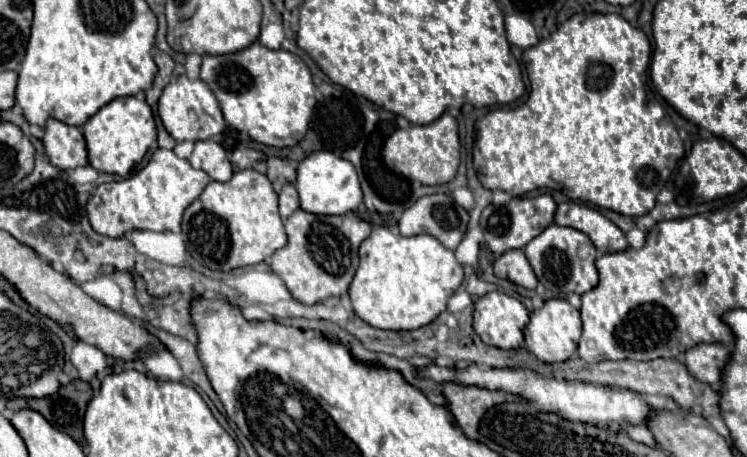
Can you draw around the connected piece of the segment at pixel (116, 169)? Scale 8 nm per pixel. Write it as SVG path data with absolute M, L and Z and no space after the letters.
M135 96L111 100L95 116L91 116L81 126L81 130L87 144L89 166L93 166L97 172L109 172L119 176L127 176L133 170L133 166L137 166L143 160L149 146L157 140L151 108L145 100L139 100Z

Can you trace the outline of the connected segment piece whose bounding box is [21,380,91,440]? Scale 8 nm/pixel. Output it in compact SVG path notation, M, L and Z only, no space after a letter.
M73 380L57 394L47 398L27 398L21 406L43 414L49 424L73 438L83 440L83 414L91 398L91 386L83 380Z

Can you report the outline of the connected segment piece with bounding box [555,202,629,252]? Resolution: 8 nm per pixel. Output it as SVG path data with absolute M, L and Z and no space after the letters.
M559 204L555 212L555 222L559 226L569 226L587 234L599 252L621 252L629 246L625 234L611 220L585 204Z

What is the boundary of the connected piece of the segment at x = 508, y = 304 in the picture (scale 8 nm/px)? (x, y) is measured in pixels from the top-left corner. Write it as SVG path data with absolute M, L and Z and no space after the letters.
M489 292L475 302L473 328L485 344L497 348L521 348L529 310L503 292Z

